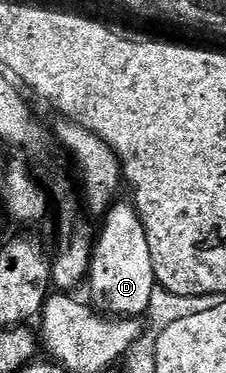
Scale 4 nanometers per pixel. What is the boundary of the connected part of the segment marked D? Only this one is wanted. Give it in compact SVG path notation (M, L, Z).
M113 202L112 206L104 212L102 216L104 228L101 231L99 228L98 234L95 236L92 260L90 261L90 269L86 280L89 295L87 298L90 300L91 306L105 316L140 317L147 312L151 294L154 293L158 284L154 277L154 265L150 261L150 245L146 242L146 229L142 225L140 215L131 202L120 202Z

